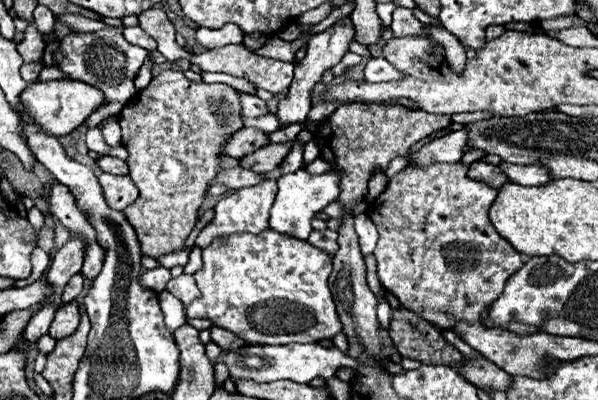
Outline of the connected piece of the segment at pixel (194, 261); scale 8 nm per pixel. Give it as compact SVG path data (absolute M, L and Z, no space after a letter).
M195 246L193 250L191 250L191 256L189 256L189 262L187 262L187 266L183 268L187 274L195 274L199 268L201 268L201 248L199 246Z

